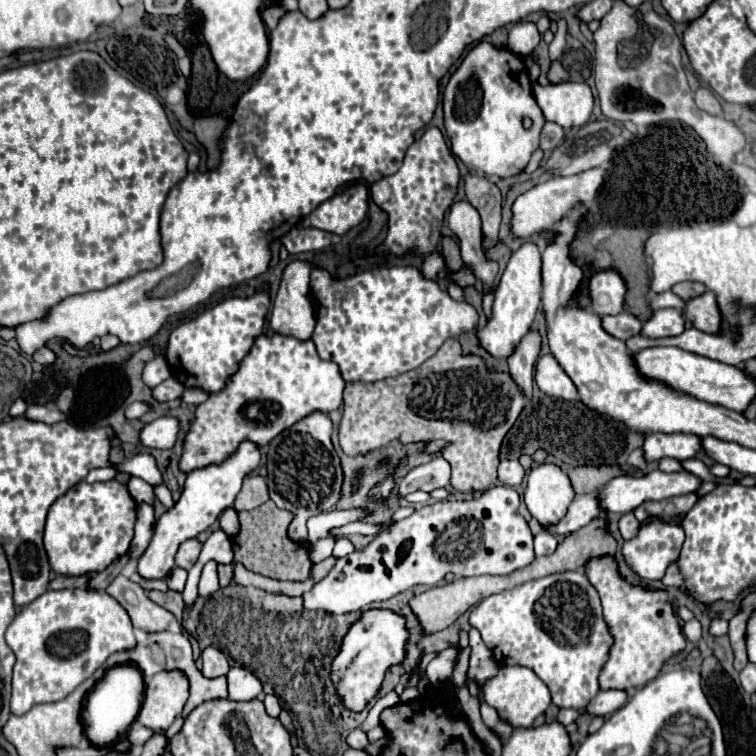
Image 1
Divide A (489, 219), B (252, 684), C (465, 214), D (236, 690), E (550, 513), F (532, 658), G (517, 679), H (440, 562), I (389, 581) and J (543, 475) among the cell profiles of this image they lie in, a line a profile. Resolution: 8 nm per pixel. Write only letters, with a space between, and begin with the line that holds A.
A
B D
C
E J
F
G
H I

